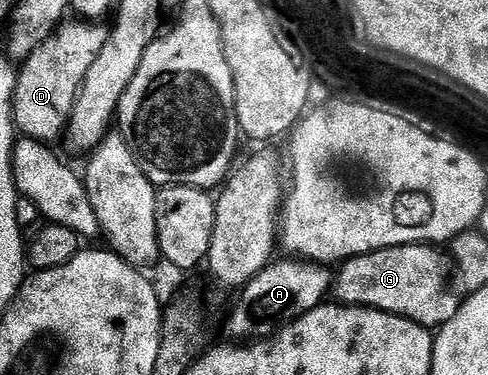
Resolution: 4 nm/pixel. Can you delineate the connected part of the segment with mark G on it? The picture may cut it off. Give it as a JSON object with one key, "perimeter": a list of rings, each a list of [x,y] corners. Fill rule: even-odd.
{"perimeter":[[[432,245],[391,246],[359,257],[347,259],[334,273],[331,296],[336,303],[381,310],[401,315],[411,322],[433,330],[452,319],[458,310],[458,299],[438,298],[442,292],[443,266]]]}

